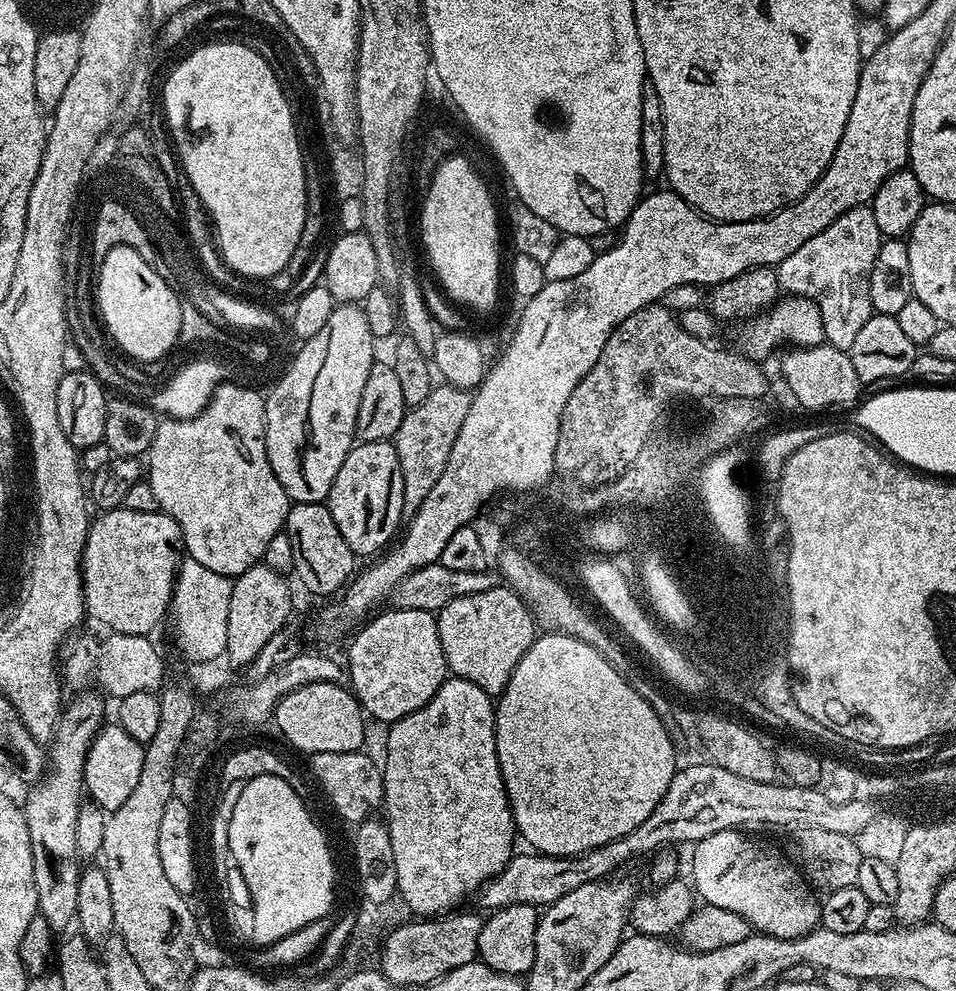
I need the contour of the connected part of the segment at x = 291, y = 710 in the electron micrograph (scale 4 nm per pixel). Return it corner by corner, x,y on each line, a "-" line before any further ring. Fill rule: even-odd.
336,684
304,685
282,697
274,713
280,732
300,752
358,752
364,745
365,713
348,688

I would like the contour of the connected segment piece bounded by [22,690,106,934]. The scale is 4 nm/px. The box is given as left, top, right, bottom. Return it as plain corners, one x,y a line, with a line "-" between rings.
84,690
74,696
61,711
56,735
50,741
46,775
27,789
28,797
22,800
26,830
30,834
30,850
34,858
34,890
38,890
36,910
39,916
46,918
46,926
50,926
54,934
67,933
71,929
68,927
73,927
78,910
78,882
82,861
78,854
78,842
74,842
74,826
78,822
78,810
84,792
84,759
92,739
106,723
106,700
99,691

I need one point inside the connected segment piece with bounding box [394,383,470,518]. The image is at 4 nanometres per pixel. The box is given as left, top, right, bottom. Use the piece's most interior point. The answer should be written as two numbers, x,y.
429,429

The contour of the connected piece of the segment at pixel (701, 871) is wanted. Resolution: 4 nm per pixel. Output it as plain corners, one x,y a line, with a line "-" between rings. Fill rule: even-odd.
735,828
724,829
720,833
711,834
705,840
699,840
691,849
692,880
694,892
701,896
704,904
722,906
722,910
734,910
734,914
742,914
746,922
750,922
757,933
778,938
798,938
802,934
814,931
820,924
821,901
816,900
814,893
808,889
800,872
776,848
767,848
760,840
751,840
743,836
743,831

